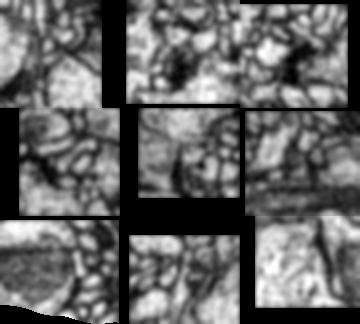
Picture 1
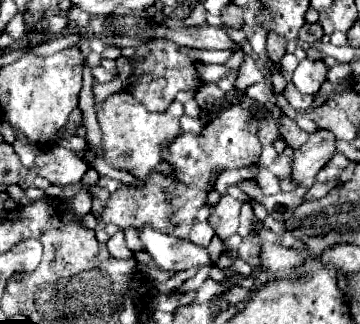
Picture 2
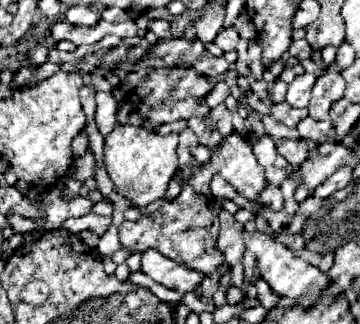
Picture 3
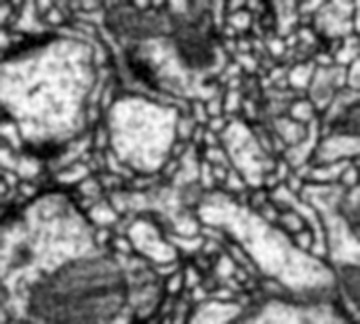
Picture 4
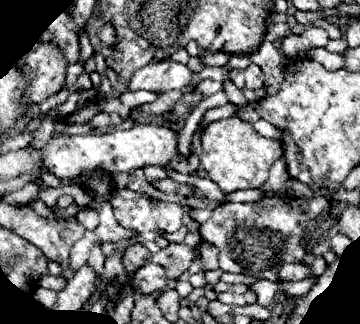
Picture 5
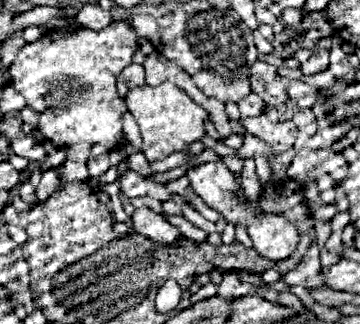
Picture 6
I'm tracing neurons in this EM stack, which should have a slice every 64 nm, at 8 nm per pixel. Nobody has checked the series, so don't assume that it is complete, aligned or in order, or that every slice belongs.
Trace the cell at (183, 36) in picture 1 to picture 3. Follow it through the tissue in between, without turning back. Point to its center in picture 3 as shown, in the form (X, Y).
(218, 97)

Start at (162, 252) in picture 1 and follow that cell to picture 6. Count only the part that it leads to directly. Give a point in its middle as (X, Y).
(153, 225)

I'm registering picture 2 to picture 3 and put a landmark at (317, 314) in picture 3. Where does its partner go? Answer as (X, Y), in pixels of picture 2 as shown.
(304, 299)

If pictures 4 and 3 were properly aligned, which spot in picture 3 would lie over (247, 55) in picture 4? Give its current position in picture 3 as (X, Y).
(240, 76)

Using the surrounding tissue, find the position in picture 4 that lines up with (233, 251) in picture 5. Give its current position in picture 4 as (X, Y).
(215, 64)

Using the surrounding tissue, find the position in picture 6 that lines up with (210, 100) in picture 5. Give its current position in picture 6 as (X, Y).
(144, 178)

